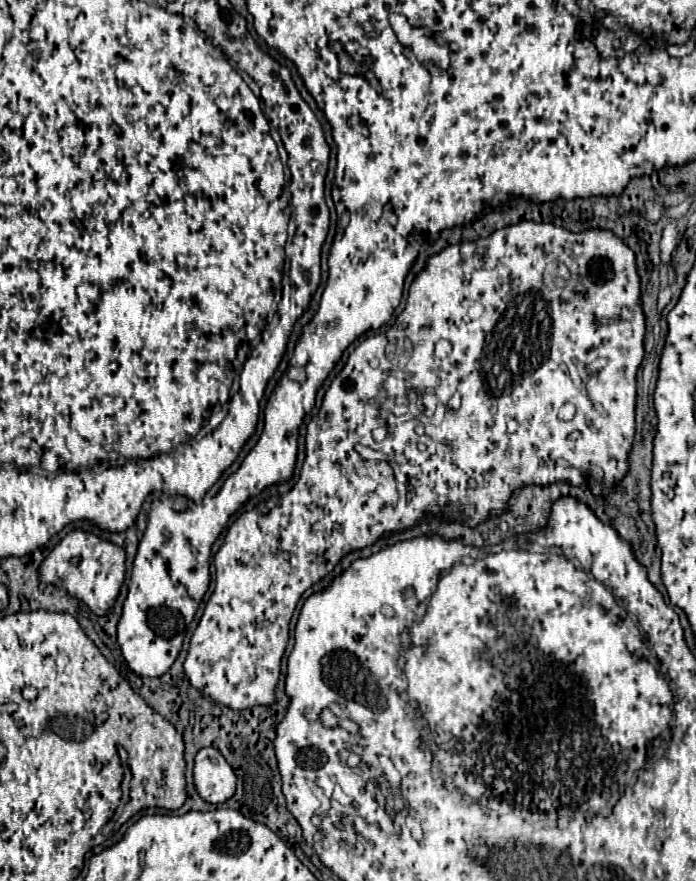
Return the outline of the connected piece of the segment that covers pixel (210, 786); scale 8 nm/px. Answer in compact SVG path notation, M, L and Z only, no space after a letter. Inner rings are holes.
M202 748L196 754L194 784L198 794L210 804L222 804L234 796L236 774L218 748Z

